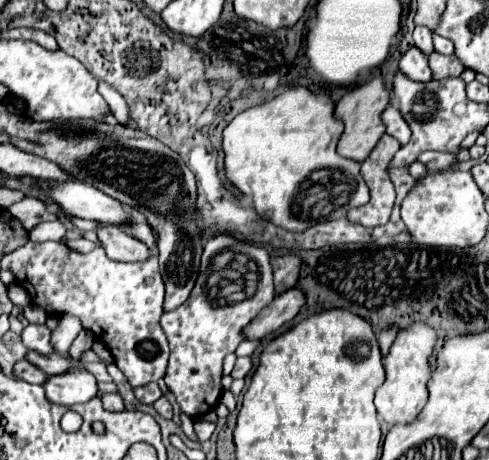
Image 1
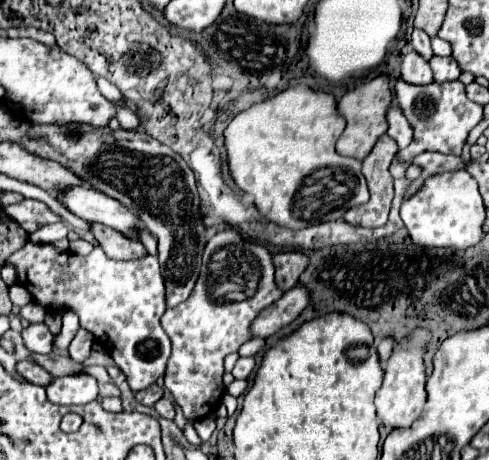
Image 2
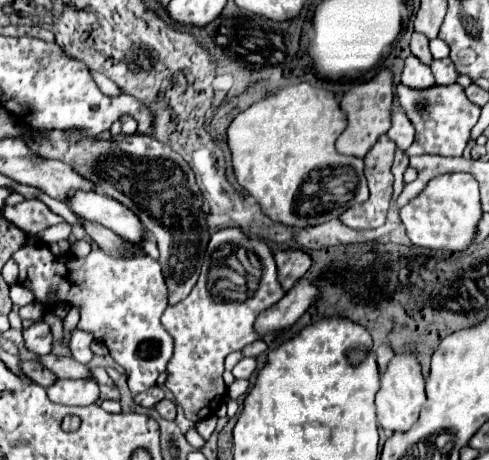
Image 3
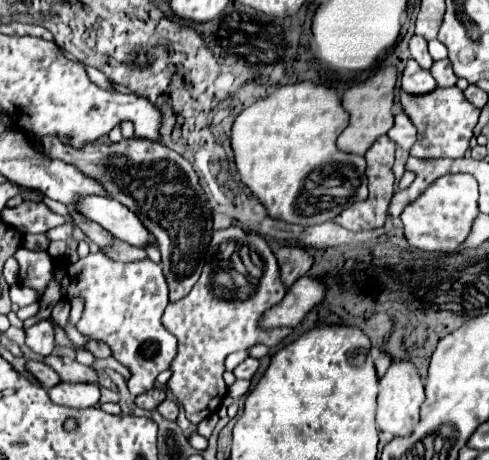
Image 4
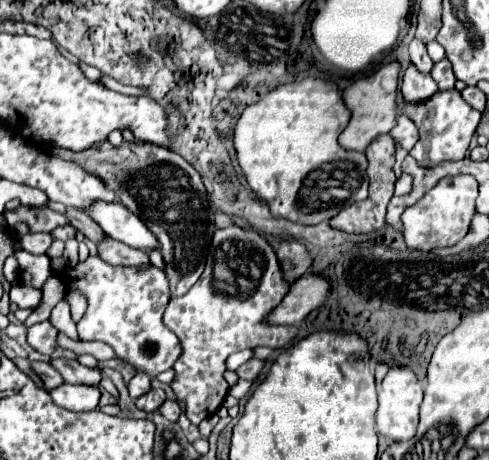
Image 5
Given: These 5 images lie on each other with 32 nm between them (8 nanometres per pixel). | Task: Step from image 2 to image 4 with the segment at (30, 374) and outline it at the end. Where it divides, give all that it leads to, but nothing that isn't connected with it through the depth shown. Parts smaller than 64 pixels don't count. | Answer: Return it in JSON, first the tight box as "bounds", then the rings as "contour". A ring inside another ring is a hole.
{"bounds":[26,362,62,390],"contour":[[[28,362],[26,366],[28,366],[28,370],[38,378],[38,382],[40,382],[46,390],[62,382],[60,376],[58,376],[50,366],[46,366],[44,362]]]}

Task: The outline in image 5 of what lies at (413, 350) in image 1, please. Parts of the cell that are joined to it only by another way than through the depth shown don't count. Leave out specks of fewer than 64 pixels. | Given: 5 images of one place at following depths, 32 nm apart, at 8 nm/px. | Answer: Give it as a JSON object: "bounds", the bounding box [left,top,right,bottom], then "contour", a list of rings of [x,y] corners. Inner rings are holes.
{"bounds":[376,366,422,442],"contour":[[[398,366],[390,368],[386,378],[378,388],[378,410],[376,410],[376,430],[386,436],[390,442],[410,440],[416,434],[418,426],[418,408],[422,402],[422,386],[418,384],[416,374],[410,368]]]}

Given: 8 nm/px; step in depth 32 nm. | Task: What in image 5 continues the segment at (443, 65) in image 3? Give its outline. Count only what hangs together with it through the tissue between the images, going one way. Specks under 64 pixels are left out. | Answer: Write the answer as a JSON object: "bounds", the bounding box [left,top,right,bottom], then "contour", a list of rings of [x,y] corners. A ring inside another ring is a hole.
{"bounds":[430,58,456,90],"contour":[[[446,58],[440,60],[440,62],[436,62],[430,74],[432,74],[434,82],[438,84],[438,90],[452,90],[454,84],[456,84],[456,76],[452,72],[452,64]]]}

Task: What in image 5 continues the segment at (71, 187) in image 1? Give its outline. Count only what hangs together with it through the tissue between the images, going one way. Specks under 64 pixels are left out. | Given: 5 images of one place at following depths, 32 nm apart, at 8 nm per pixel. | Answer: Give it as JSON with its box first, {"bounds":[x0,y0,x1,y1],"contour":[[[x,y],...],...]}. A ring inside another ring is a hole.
{"bounds":[90,202,160,252],"contour":[[[120,202],[94,204],[90,216],[92,216],[92,220],[96,220],[102,226],[102,230],[110,238],[124,242],[130,248],[144,250],[144,252],[152,252],[152,250],[160,248],[160,242],[156,240],[156,236],[142,224],[142,220],[138,216],[134,216]]]}

